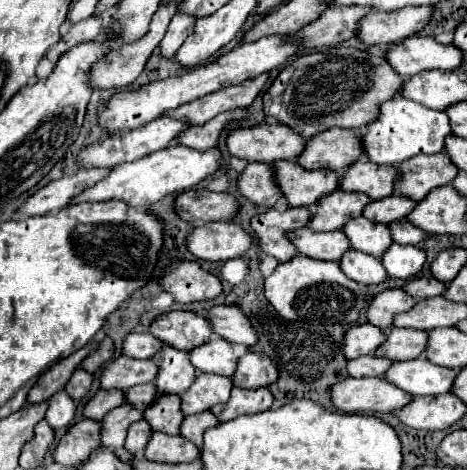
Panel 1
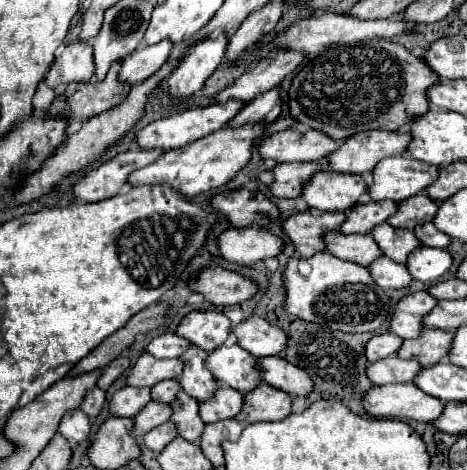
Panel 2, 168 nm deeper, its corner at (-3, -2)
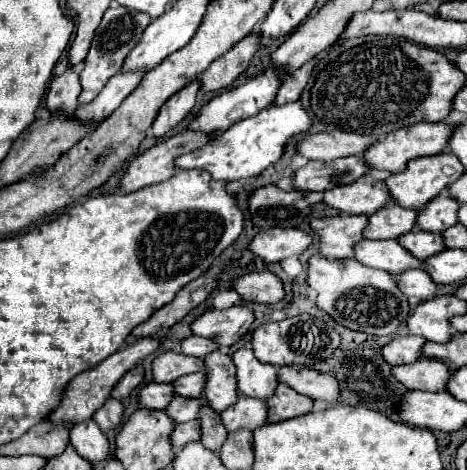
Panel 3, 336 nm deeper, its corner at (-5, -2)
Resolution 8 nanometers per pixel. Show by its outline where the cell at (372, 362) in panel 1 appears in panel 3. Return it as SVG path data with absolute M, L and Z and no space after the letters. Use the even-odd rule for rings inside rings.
M421 357L415 363L397 365L395 377L401 381L407 389L419 389L419 391L447 391L447 381L451 377L451 369L435 359Z

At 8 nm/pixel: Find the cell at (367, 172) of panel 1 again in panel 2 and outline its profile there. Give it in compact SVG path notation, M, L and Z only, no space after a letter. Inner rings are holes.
M385 157L373 169L373 181L367 185L367 193L373 201L391 199L395 203L417 195L437 177L437 167L421 161L409 161L409 157Z

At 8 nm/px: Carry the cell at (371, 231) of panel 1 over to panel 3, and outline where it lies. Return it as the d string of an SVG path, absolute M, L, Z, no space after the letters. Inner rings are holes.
M423 231L407 233L407 237L399 237L399 243L423 261L429 259L431 255L437 255L443 249L447 249L445 241L443 241L443 235L441 233L429 233L429 231L425 231L425 233Z

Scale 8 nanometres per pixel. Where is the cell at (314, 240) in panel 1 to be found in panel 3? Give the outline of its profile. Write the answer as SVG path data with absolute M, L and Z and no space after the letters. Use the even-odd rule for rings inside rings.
M363 239L355 245L355 259L367 267L383 269L391 275L399 275L407 269L421 269L423 261L413 257L399 241L369 241Z

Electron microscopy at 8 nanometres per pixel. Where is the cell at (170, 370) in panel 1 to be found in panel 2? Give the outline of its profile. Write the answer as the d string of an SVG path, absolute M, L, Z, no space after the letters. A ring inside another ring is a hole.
M189 345L189 349L179 357L183 361L183 373L177 381L181 389L197 401L207 401L217 389L217 381L203 365L205 357L207 353L195 345Z

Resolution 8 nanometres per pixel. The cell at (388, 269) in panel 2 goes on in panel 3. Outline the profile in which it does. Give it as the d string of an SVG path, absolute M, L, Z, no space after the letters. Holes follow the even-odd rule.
M411 269L407 273L397 275L399 289L403 289L403 295L427 301L437 295L437 283L423 271L423 269Z

